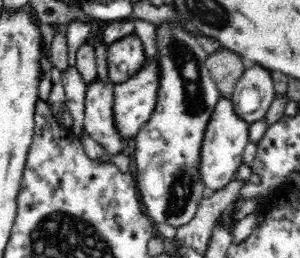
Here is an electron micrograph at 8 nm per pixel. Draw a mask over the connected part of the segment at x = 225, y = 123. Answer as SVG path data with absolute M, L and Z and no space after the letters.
M220 98L212 110L198 159L198 172L202 184L212 190L212 193L227 187L234 179L242 164L242 153L248 141L249 125L240 119L232 108L231 98Z

